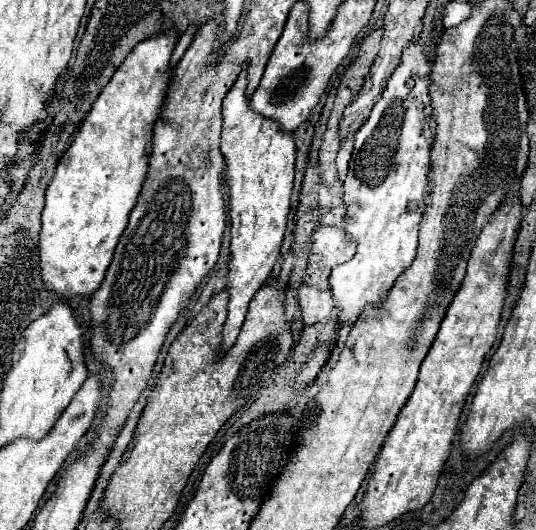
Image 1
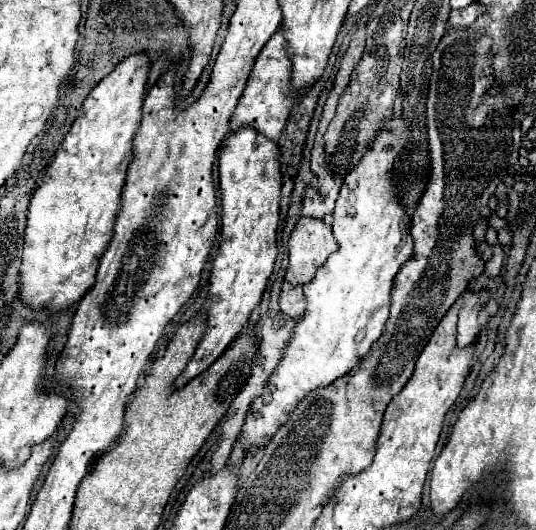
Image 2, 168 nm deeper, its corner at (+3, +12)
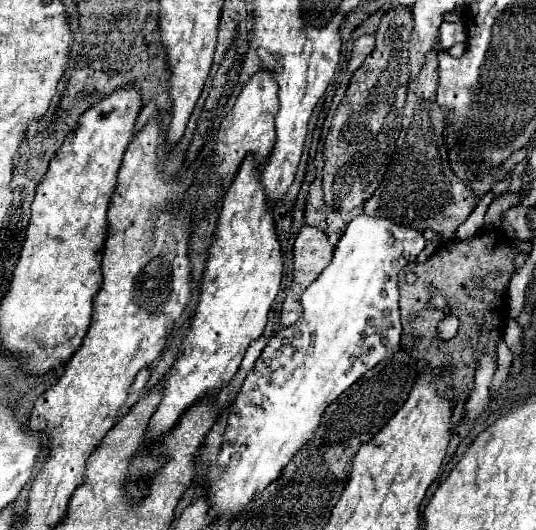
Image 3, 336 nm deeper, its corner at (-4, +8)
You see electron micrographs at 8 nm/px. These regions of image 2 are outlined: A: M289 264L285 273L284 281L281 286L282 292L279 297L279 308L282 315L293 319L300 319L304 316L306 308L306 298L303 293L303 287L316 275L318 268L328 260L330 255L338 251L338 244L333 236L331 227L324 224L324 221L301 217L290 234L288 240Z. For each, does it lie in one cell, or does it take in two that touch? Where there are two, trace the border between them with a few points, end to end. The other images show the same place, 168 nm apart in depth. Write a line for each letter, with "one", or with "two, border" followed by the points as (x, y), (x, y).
A: one

